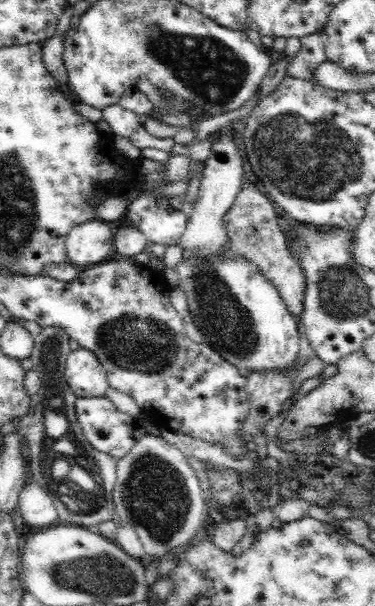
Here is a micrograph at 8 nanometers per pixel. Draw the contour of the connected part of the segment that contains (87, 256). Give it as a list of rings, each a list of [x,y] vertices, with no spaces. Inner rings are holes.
[[[91,219],[73,227],[65,238],[67,262],[77,266],[104,263],[114,249],[114,225]]]

